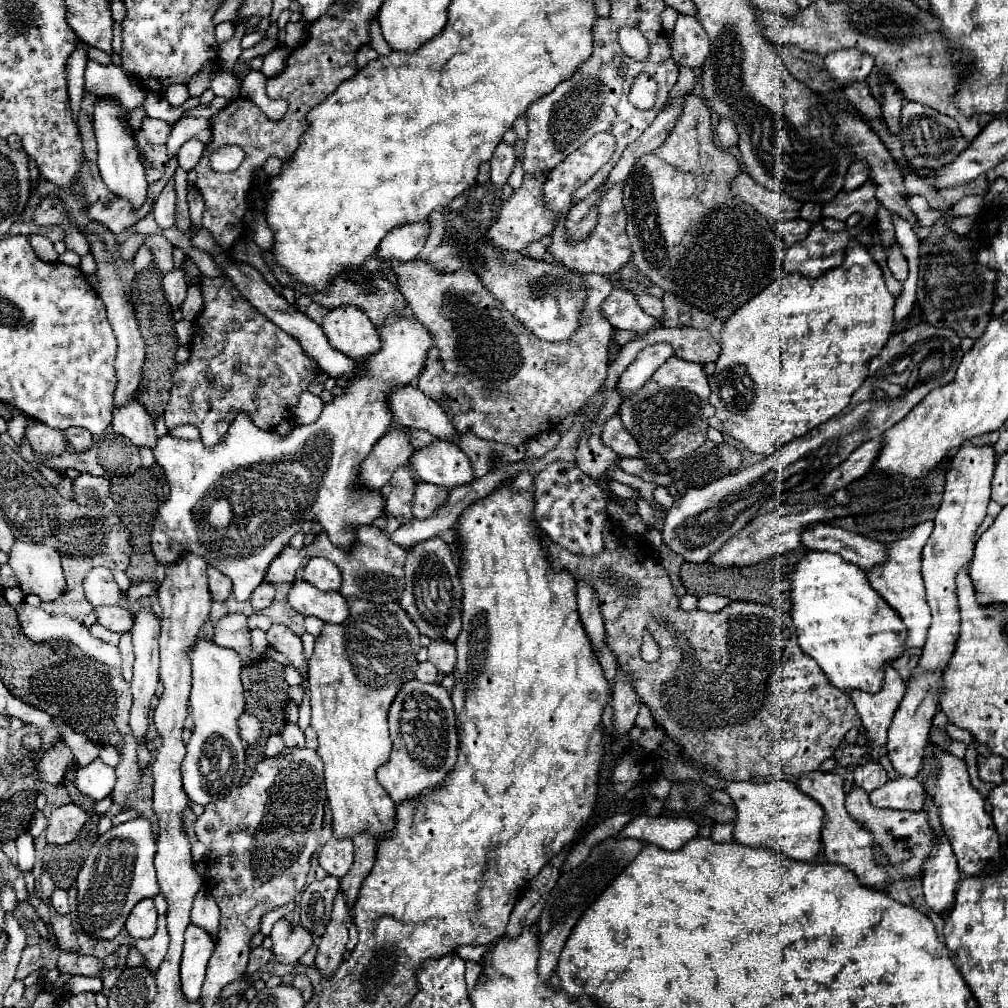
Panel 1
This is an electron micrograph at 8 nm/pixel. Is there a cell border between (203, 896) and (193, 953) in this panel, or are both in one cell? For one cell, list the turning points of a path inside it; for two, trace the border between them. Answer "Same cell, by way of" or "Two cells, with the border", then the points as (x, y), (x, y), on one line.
Two cells, with the border (191, 924), (197, 925), (199, 928), (202, 928), (203, 932), (206, 932), (207, 936), (211, 937), (211, 940), (215, 940)

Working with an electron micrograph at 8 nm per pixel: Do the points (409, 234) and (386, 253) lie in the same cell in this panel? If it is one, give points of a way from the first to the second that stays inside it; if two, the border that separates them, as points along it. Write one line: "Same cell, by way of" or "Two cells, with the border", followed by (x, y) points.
Same cell, by way of (396, 243)

